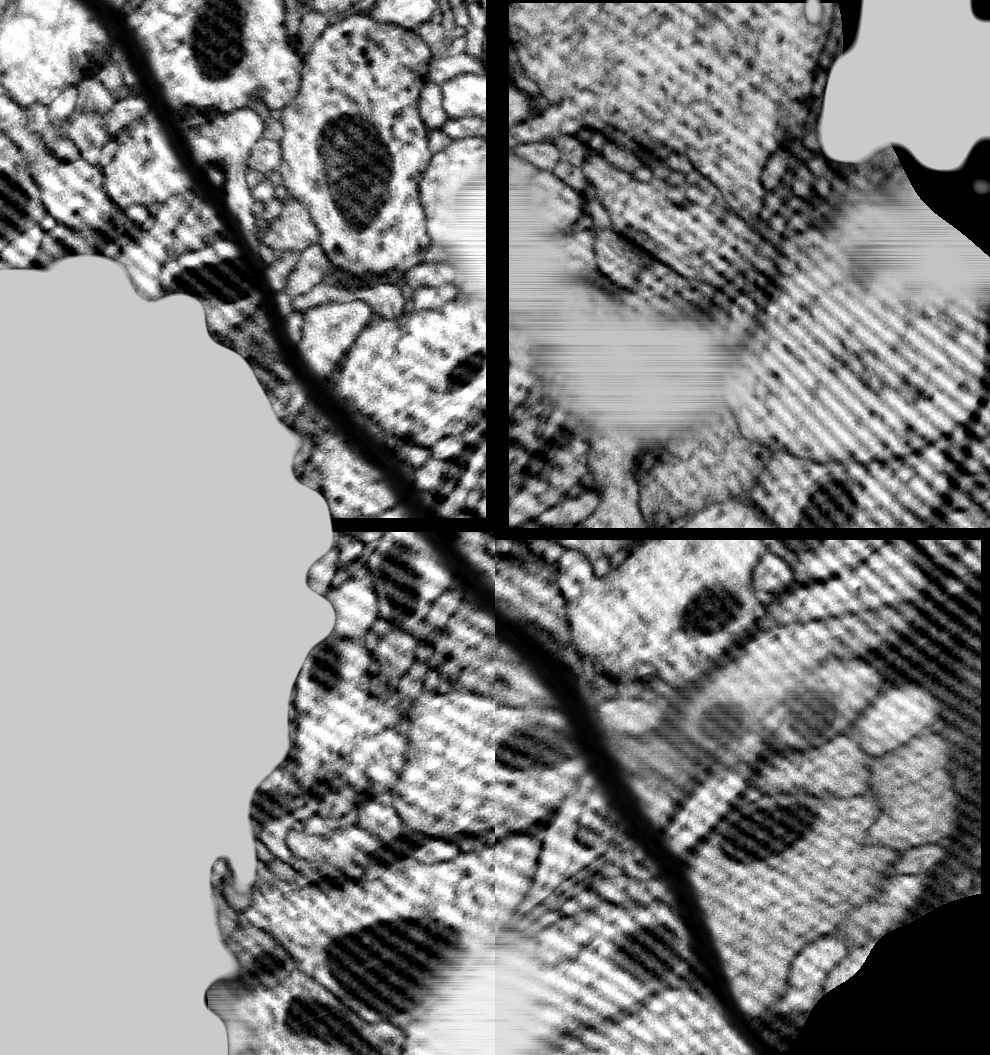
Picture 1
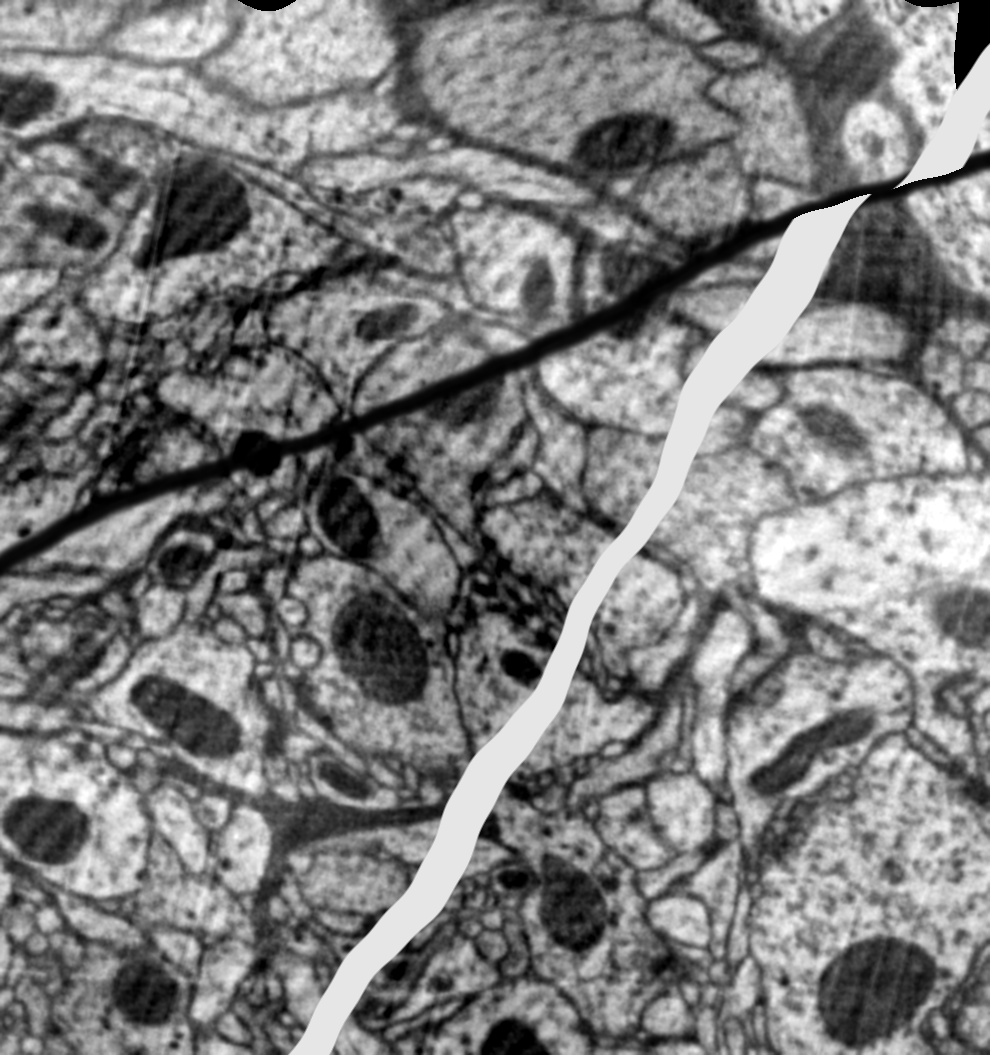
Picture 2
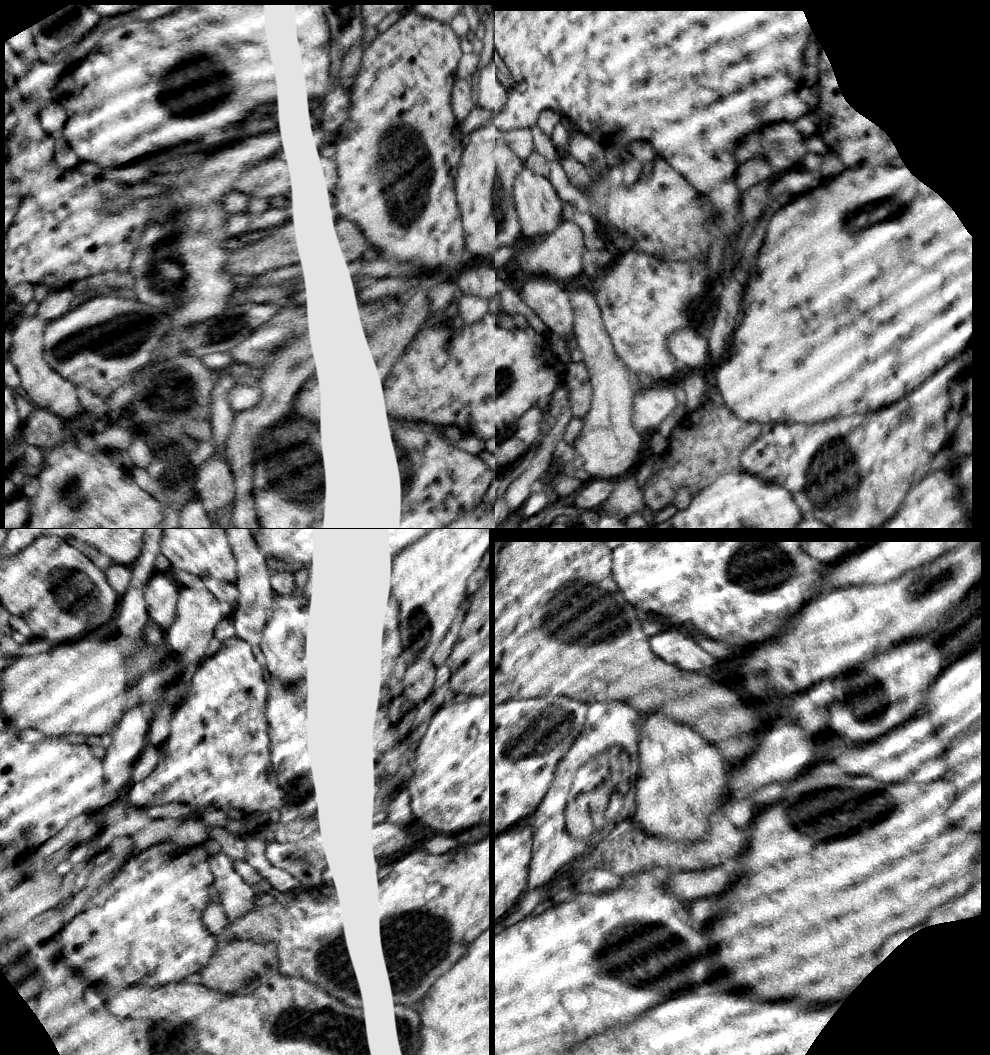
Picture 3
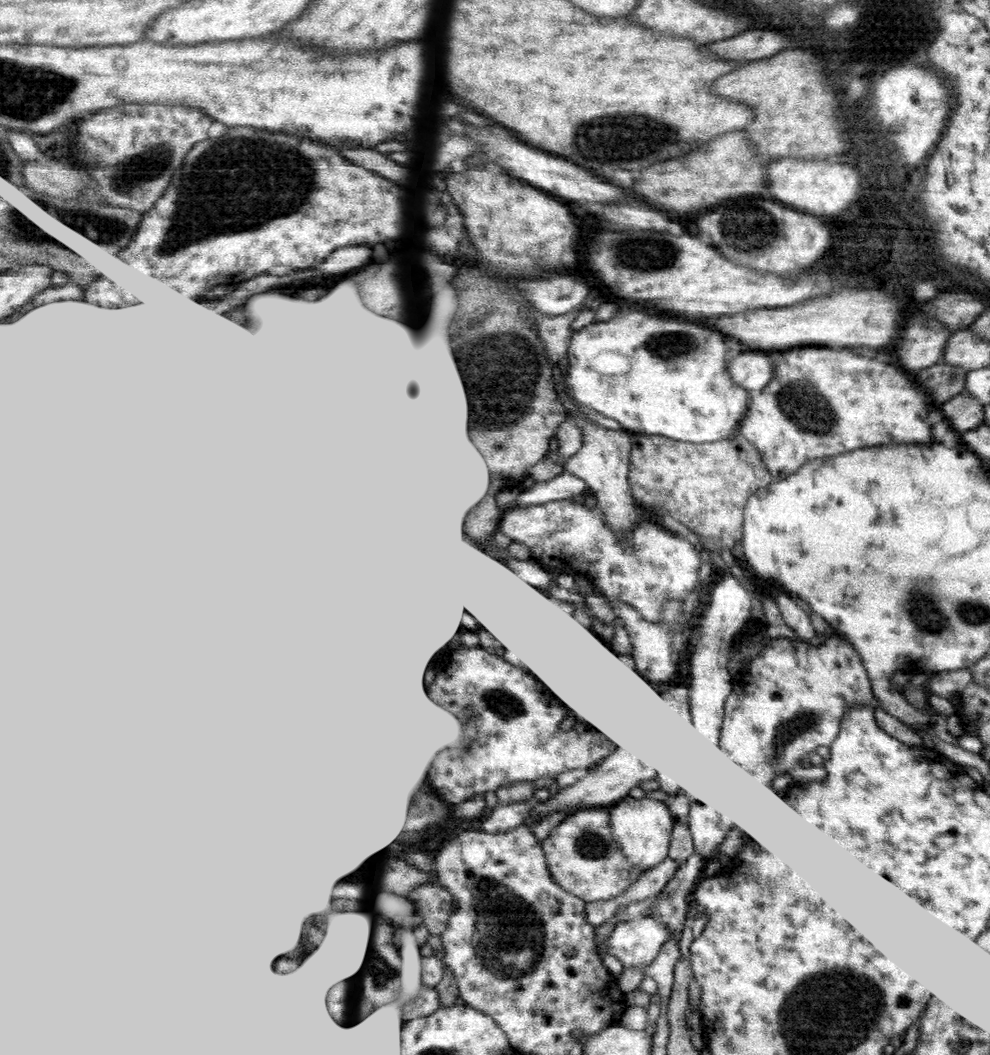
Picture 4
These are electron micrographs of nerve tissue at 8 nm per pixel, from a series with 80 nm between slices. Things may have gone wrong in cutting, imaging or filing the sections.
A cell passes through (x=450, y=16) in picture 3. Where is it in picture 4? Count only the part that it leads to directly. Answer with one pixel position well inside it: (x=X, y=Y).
(x=616, y=1047)

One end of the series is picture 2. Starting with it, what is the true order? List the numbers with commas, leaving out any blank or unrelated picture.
2, 4, 1, 3

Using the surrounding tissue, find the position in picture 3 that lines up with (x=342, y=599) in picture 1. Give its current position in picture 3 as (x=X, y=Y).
(x=288, y=628)

